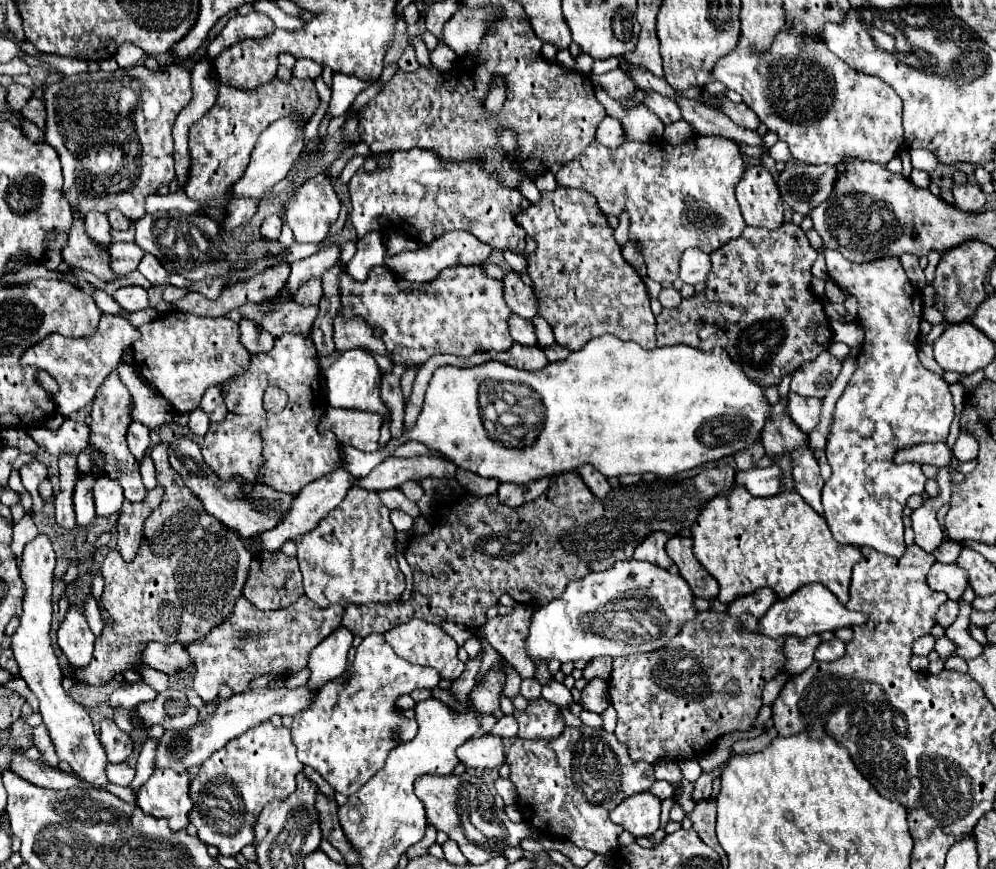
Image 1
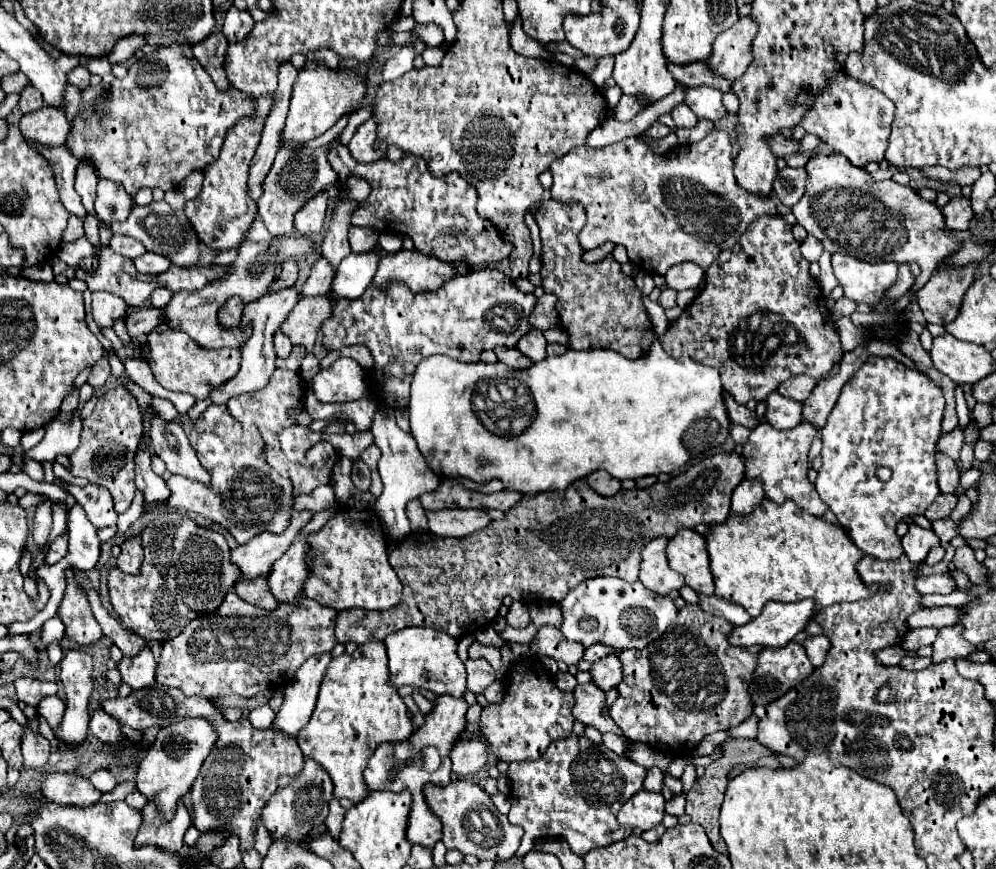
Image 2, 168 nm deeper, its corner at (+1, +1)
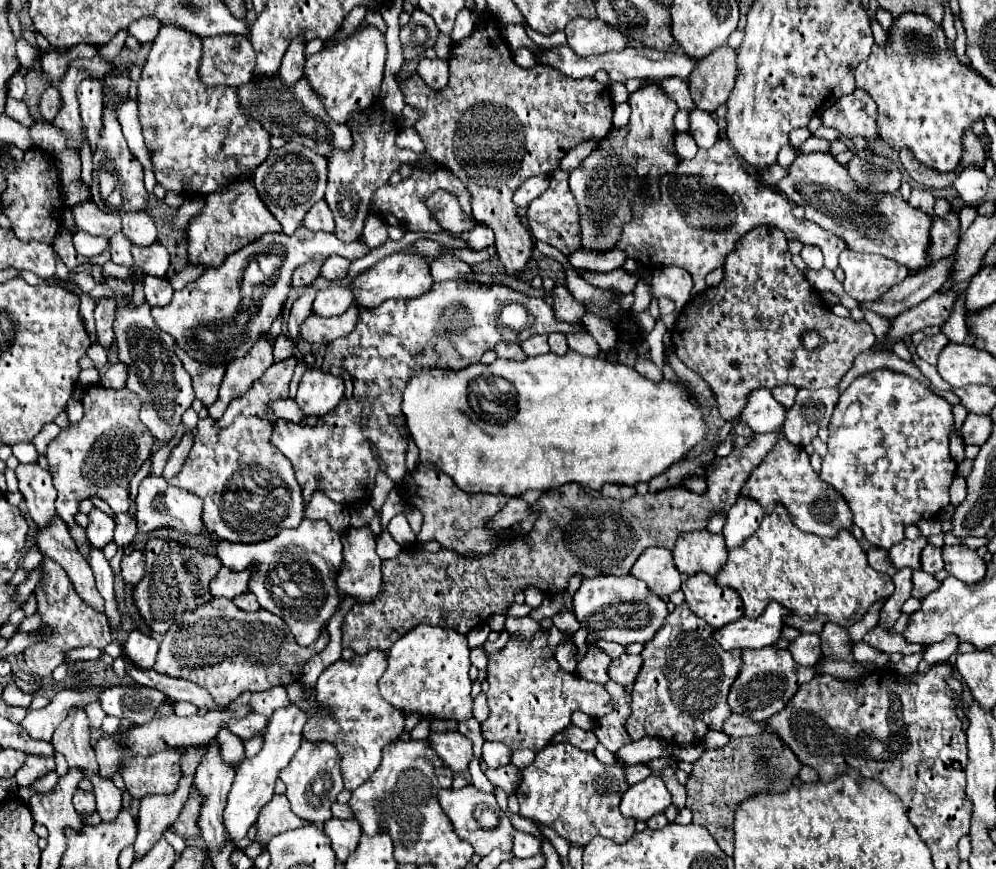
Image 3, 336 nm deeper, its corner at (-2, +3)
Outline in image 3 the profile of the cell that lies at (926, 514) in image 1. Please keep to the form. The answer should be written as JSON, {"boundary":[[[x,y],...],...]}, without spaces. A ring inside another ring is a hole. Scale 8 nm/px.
{"boundary":[[[920,535],[918,539],[902,539],[890,549],[890,559],[898,569],[910,567],[910,569],[920,569],[920,551],[928,545],[928,539]]]}

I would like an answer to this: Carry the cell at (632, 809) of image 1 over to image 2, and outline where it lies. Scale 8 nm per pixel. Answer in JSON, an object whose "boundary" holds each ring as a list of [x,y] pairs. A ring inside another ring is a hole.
{"boundary":[[[639,791],[617,813],[617,821],[627,827],[639,827],[641,831],[653,829],[661,823],[665,813],[665,799],[661,793]]]}

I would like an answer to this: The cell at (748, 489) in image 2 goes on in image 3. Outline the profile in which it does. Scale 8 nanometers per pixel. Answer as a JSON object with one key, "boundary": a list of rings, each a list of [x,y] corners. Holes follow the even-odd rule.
{"boundary":[[[740,495],[736,499],[736,505],[726,513],[726,525],[724,525],[724,539],[728,547],[738,547],[744,543],[746,537],[752,535],[762,523],[764,509],[760,509],[760,503],[756,499],[748,499],[746,495]]]}

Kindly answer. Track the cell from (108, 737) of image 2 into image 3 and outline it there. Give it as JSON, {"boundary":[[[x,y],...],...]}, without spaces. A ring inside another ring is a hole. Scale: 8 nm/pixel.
{"boundary":[[[98,701],[90,703],[90,705],[86,707],[86,713],[88,713],[88,719],[90,719],[90,725],[92,725],[92,727],[96,727],[96,729],[100,729],[102,721],[106,719],[106,713],[104,713],[104,709],[100,707],[100,703],[98,703]]]}

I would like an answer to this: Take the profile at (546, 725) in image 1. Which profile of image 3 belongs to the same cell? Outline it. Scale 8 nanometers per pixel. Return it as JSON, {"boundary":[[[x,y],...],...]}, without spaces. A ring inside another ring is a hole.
{"boundary":[[[540,629],[532,641],[510,639],[500,653],[488,657],[490,689],[486,697],[490,717],[480,725],[484,741],[500,741],[510,751],[542,751],[556,733],[564,731],[570,725],[574,711],[580,709],[592,719],[598,719],[612,711],[612,703],[604,685],[590,683],[574,673],[562,671],[546,641],[548,631]]]}

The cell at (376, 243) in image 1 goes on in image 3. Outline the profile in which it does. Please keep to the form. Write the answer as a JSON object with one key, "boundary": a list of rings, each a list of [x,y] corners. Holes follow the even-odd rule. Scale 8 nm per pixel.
{"boundary":[[[338,285],[338,287],[326,287],[320,289],[312,311],[320,317],[334,317],[334,315],[342,315],[348,307],[352,307],[352,285]]]}

